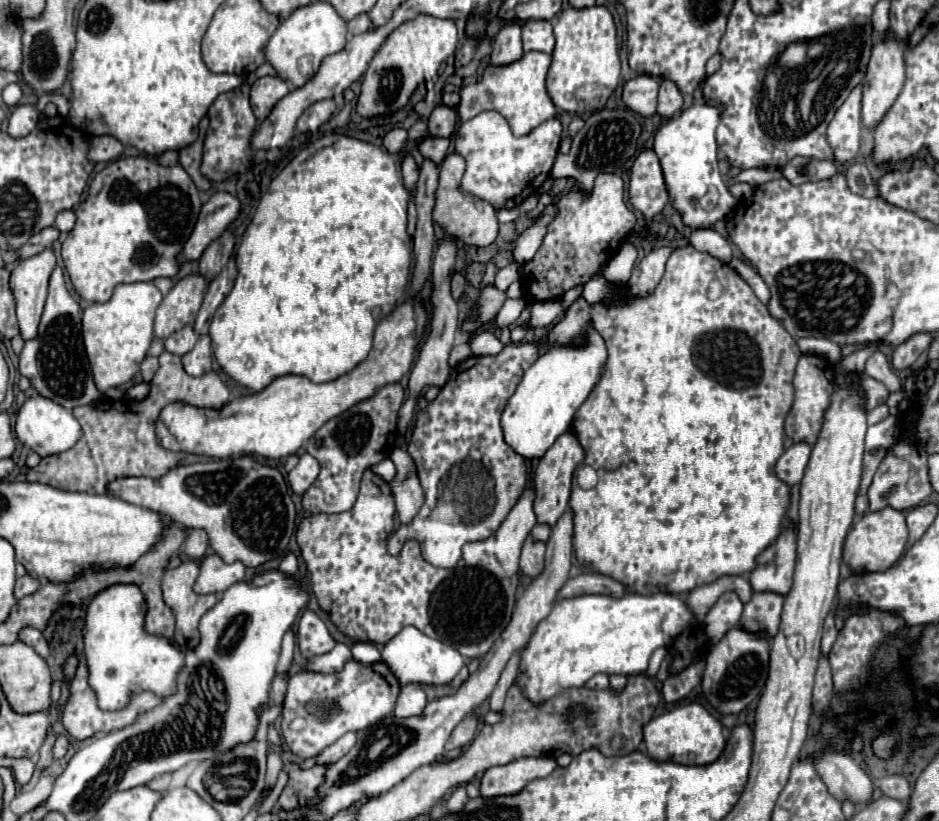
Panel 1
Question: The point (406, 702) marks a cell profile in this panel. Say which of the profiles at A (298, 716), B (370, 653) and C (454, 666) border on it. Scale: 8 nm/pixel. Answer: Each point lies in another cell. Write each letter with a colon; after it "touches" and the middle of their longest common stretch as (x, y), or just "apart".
A: touches (396, 700)
B: apart
C: touches (414, 683)

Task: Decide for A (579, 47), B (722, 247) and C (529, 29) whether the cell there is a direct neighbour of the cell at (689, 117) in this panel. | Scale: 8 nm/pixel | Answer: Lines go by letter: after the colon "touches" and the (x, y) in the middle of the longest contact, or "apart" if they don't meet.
A: apart
B: touches (700, 228)
C: apart

